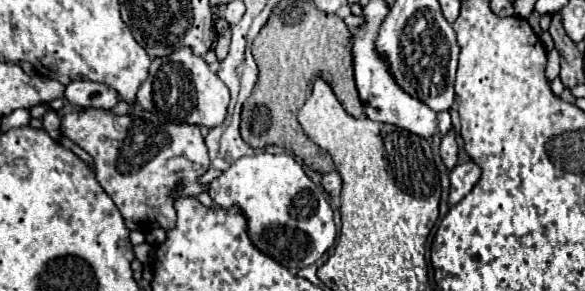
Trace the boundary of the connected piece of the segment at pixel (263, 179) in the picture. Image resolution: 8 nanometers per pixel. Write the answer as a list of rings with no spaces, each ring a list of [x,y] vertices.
[[[258,152],[238,158],[210,184],[208,194],[224,210],[240,208],[252,244],[292,274],[314,264],[336,240],[334,214],[324,190],[314,186],[290,154]]]

